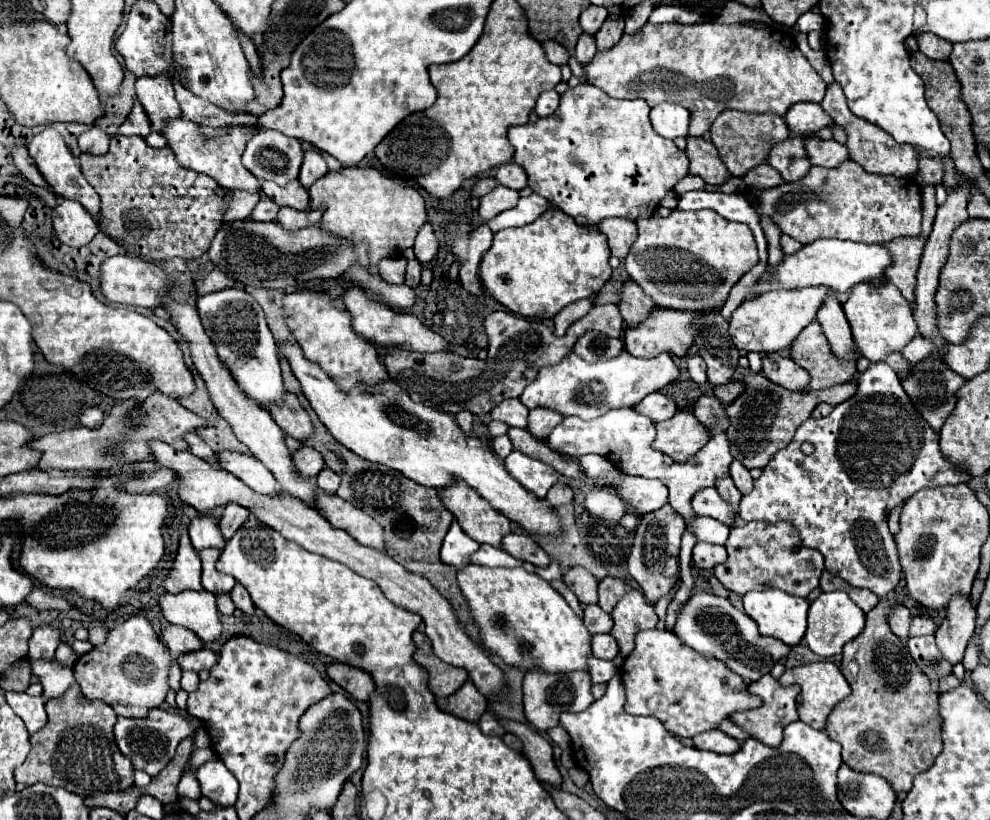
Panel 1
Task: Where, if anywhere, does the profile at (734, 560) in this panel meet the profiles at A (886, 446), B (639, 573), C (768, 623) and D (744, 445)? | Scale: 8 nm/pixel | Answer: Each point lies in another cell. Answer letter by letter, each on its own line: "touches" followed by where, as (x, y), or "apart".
A: touches (795, 530)
B: apart
C: touches (775, 588)
D: apart

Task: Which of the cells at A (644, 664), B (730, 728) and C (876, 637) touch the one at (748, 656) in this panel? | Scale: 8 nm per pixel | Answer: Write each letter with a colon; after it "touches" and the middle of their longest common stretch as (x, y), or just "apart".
A: touches (709, 655)
B: apart
C: apart

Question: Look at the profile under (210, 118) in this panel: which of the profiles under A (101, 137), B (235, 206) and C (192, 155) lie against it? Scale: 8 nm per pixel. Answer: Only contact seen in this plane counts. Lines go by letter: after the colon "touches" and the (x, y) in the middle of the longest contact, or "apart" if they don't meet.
A: apart
B: apart
C: touches (216, 126)

